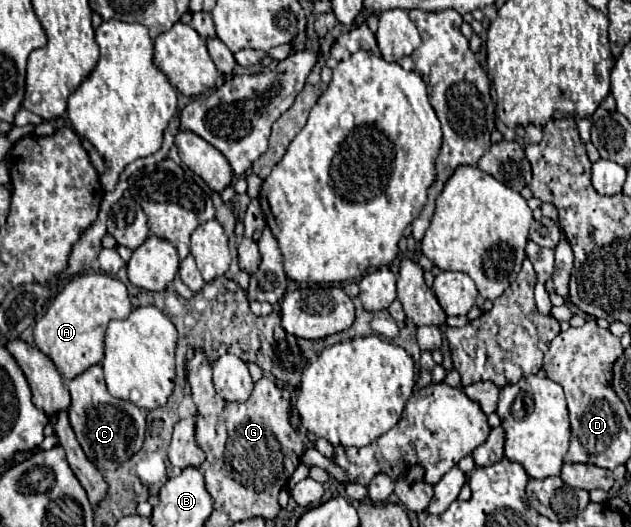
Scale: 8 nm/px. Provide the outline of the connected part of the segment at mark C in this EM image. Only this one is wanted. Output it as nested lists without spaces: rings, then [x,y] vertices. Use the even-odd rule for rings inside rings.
[[[93,365],[79,377],[71,379],[67,383],[67,389],[71,393],[69,405],[71,427],[87,459],[99,471],[115,471],[121,463],[131,459],[141,449],[145,437],[145,411],[141,411],[133,403],[109,395],[101,365]]]

